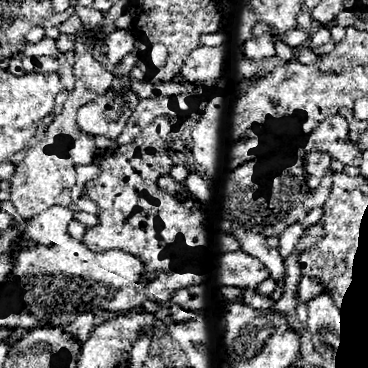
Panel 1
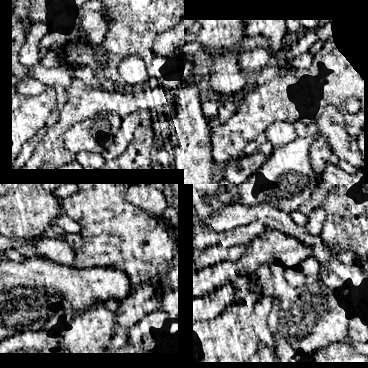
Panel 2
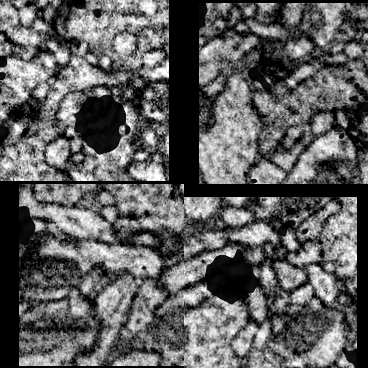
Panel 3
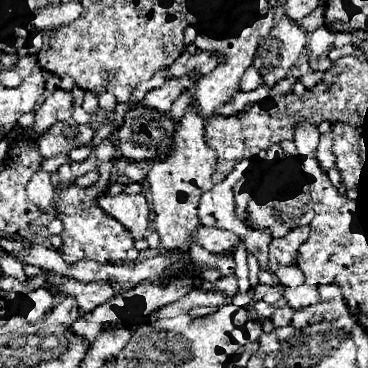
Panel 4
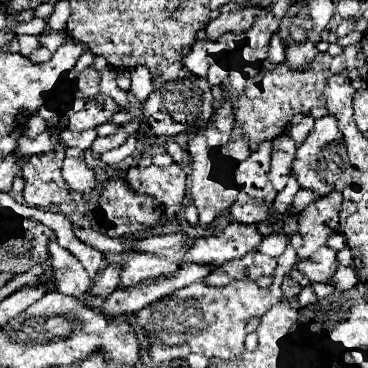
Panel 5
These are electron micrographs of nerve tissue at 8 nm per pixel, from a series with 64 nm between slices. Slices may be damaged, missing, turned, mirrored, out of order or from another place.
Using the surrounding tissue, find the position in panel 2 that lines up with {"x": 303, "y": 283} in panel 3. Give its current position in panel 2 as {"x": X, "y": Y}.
{"x": 311, "y": 257}

